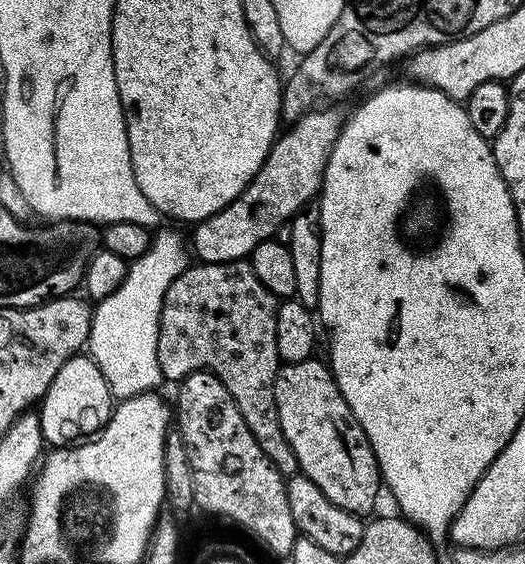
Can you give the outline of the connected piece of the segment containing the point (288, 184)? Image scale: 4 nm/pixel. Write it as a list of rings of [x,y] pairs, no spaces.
[[[313,109],[301,116],[292,124],[289,132],[282,134],[274,142],[273,148],[269,150],[268,157],[263,161],[259,173],[251,182],[245,186],[243,193],[235,197],[235,201],[228,203],[219,213],[202,219],[200,223],[192,228],[191,251],[200,262],[203,263],[235,263],[252,255],[253,250],[262,243],[264,239],[274,238],[277,230],[288,224],[297,212],[302,211],[313,200],[318,198],[321,183],[325,179],[325,166],[329,155],[333,152],[333,144],[341,133],[343,119],[340,119],[333,111],[321,111]]]

